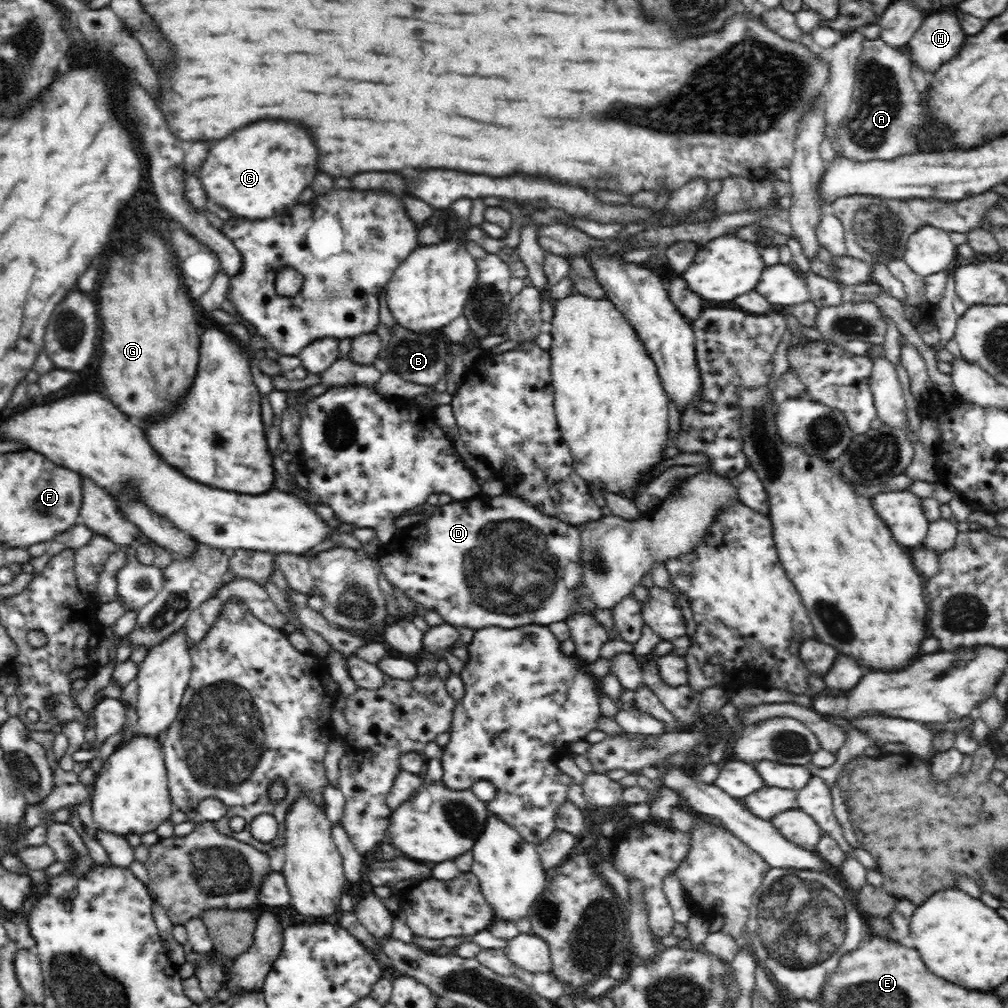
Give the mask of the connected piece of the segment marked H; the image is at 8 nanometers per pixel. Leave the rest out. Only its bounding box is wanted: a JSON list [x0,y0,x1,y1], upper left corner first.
[909,10,966,72]

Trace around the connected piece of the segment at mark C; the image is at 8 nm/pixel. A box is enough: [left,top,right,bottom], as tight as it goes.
[200,120,318,219]

